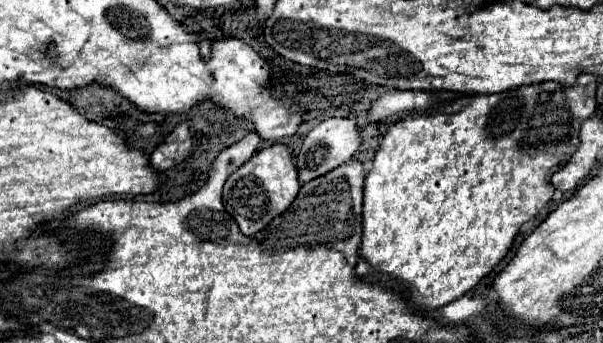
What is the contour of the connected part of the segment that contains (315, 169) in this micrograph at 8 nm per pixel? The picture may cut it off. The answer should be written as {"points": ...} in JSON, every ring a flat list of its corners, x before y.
{"points":[[333,117,333,119,327,119,323,123,319,123,303,141,301,145,301,153,297,157,297,171,299,171,299,181,301,185,303,183,309,183,311,179,317,179,319,175,325,175,327,171,333,171,335,167,347,163,353,153,357,151,357,147,361,145,361,139,359,139,359,129,355,125,355,119,339,119,339,117]]}

